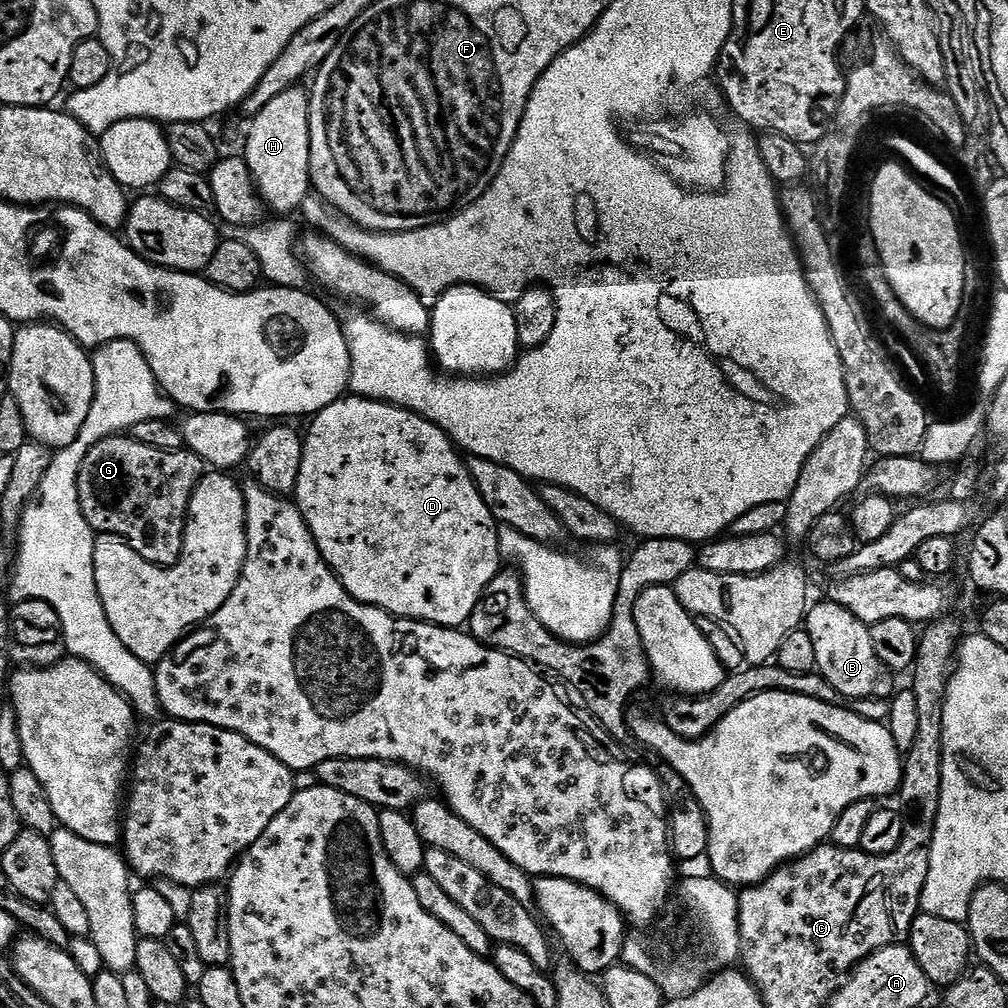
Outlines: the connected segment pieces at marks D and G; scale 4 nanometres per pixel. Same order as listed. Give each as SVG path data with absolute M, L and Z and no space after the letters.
M355 394L345 395L330 406L326 406L311 417L309 424L312 425L304 436L302 470L298 474L294 502L300 507L300 513L303 514L312 537L316 539L316 545L320 547L324 561L339 576L346 591L358 602L383 608L385 612L391 612L397 618L422 620L425 624L439 624L441 628L459 629L467 625L472 619L478 602L488 589L488 584L497 572L501 571L502 540L500 544L500 536L496 533L498 521L492 517L492 511L484 501L471 472L468 471L465 457L458 451L457 445L452 443L452 439L433 420L422 418L408 408L387 404L385 400L368 400L365 396Z
M128 434L107 436L88 451L78 474L78 498L86 522L97 534L121 536L151 564L165 566L176 563L184 553L184 531L188 529L188 507L200 479L206 475L201 456L187 450L167 452L143 444Z

